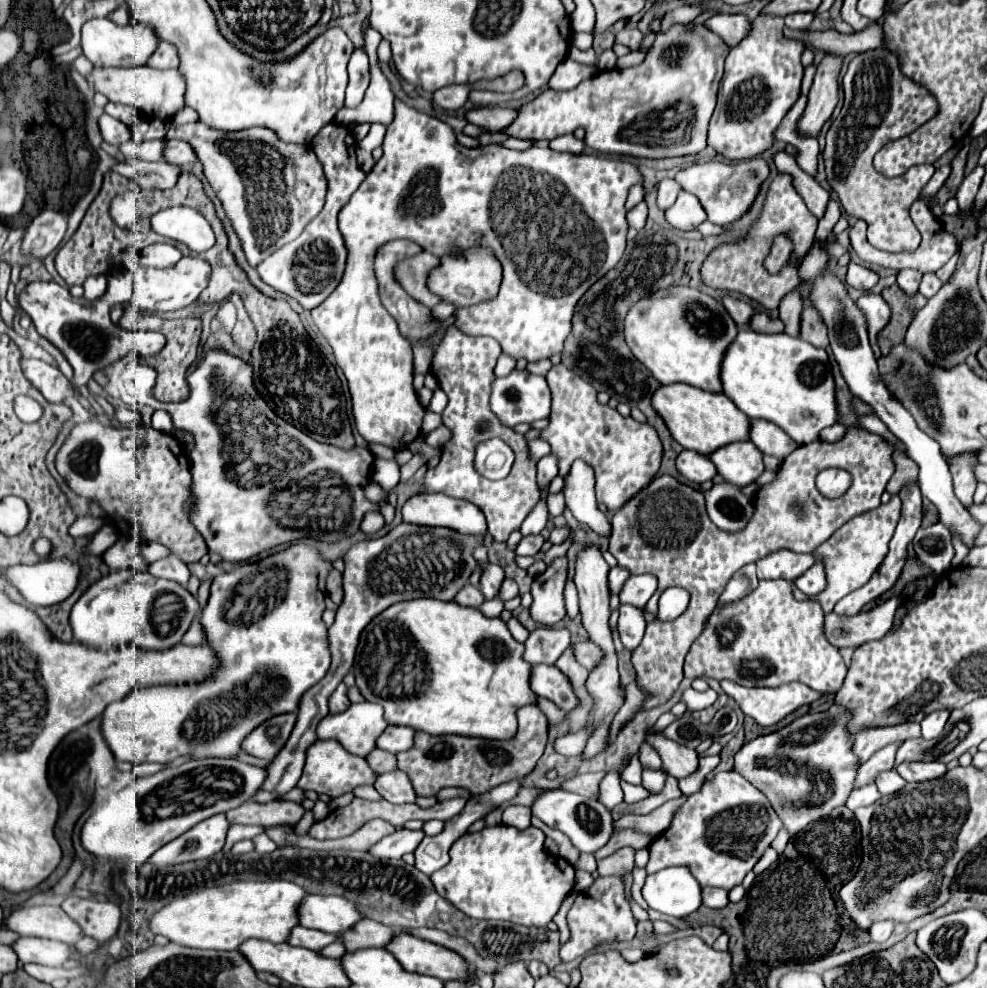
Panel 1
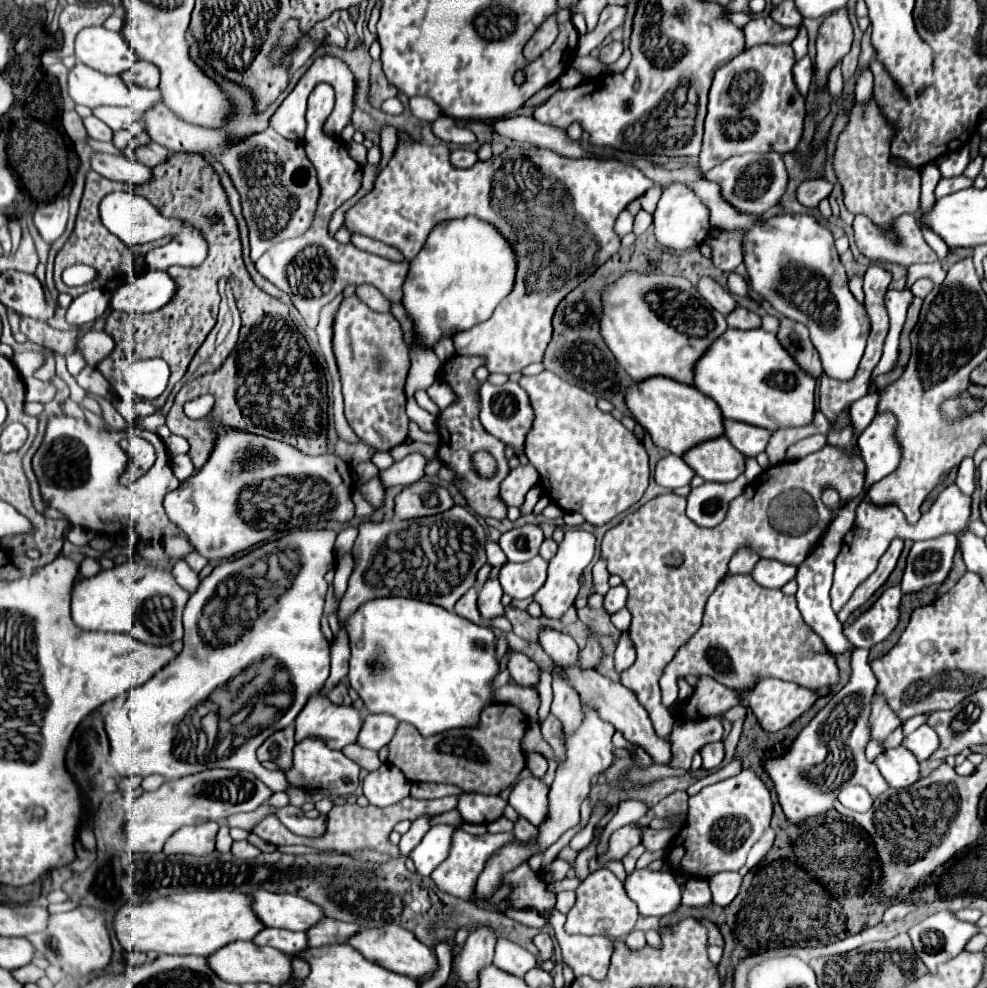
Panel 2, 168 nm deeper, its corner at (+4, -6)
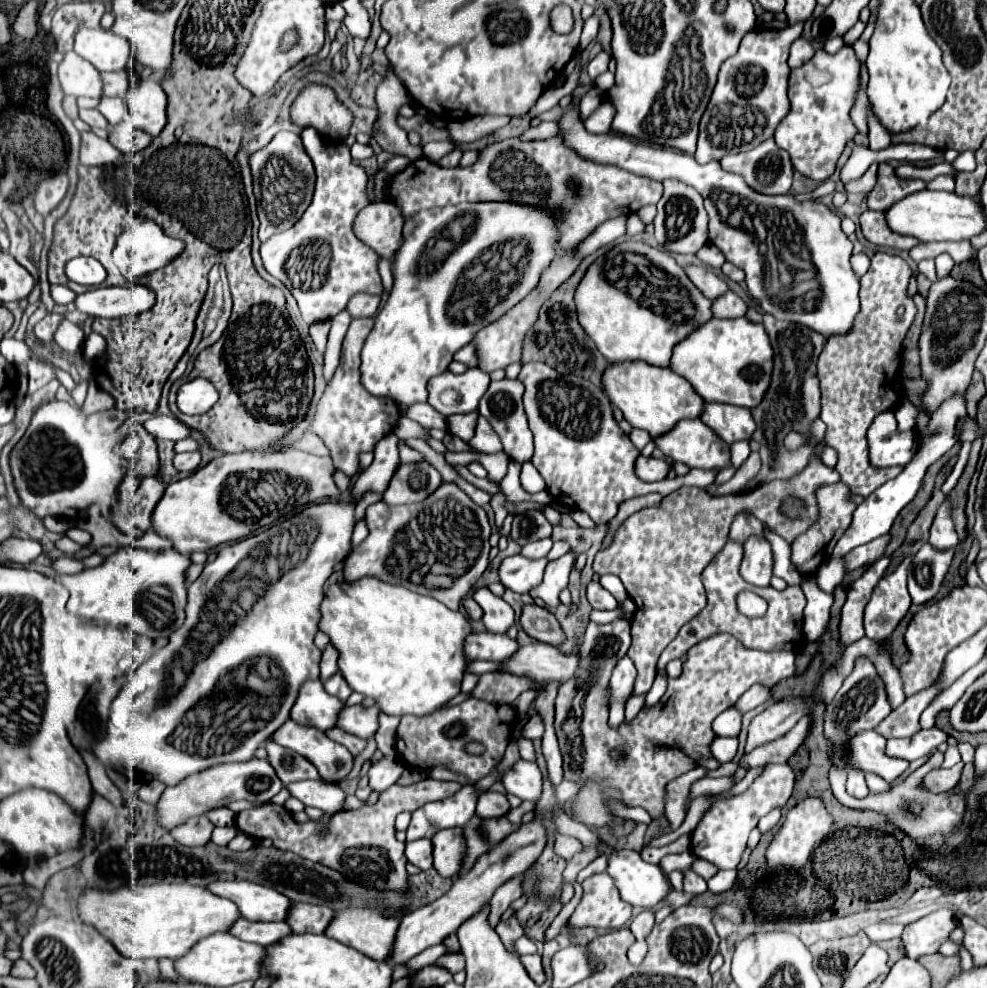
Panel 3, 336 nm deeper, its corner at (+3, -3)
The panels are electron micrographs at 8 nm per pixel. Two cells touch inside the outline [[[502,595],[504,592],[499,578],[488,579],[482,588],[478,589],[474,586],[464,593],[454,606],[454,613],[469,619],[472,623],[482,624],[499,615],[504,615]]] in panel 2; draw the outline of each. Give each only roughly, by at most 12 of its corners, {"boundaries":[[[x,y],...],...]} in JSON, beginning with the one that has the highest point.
{"boundaries":[[[499,578],[478,590],[483,622],[504,615]],[[471,587],[454,606],[454,613],[482,624],[478,588]]]}

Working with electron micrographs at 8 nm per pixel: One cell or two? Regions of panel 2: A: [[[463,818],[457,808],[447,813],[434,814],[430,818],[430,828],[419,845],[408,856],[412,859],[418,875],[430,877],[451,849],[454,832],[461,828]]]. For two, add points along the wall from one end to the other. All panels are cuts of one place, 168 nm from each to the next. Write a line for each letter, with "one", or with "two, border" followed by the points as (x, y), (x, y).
A: two, border (430, 827), (437, 823), (456, 824), (460, 827)

